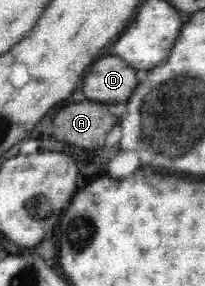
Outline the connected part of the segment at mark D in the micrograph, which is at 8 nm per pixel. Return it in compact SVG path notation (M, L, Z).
M106 56L90 66L82 81L82 93L89 100L105 104L126 103L136 89L136 70L118 56Z

